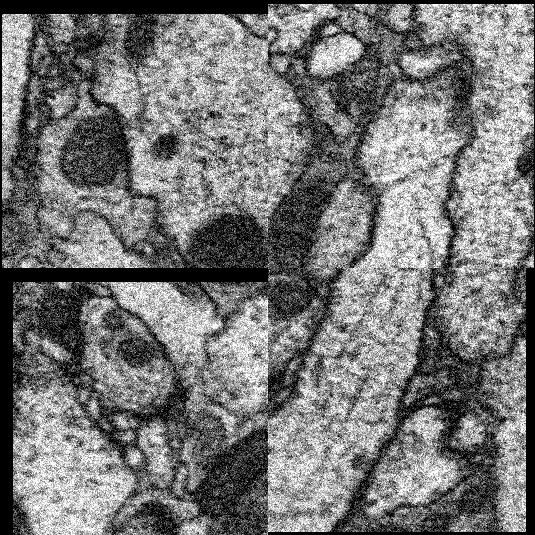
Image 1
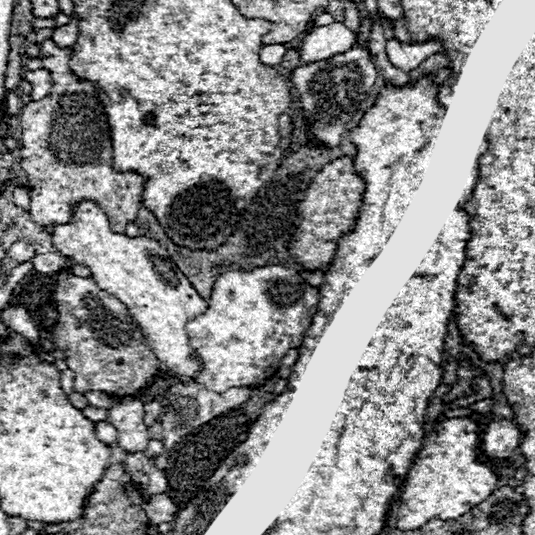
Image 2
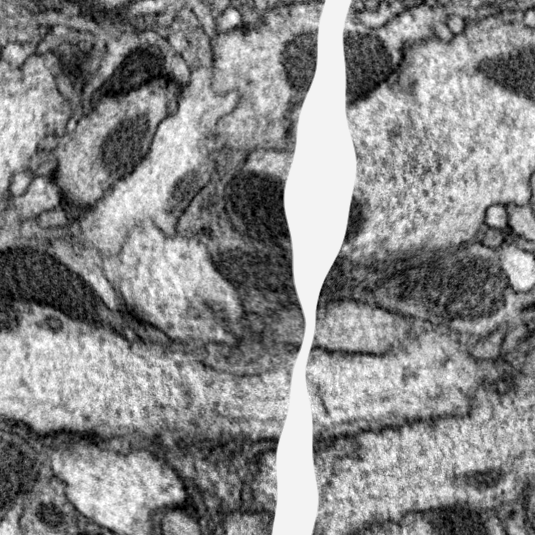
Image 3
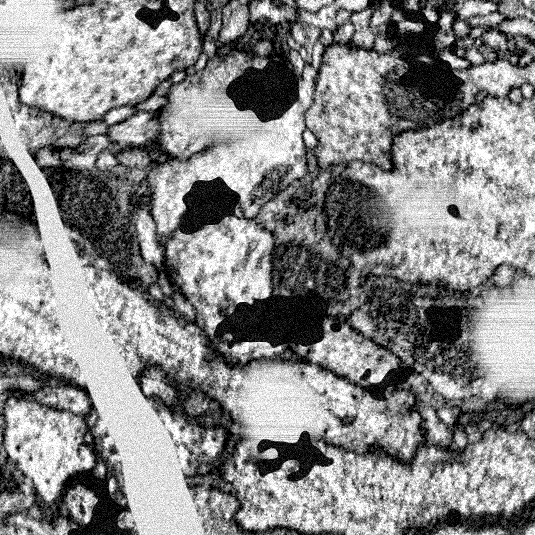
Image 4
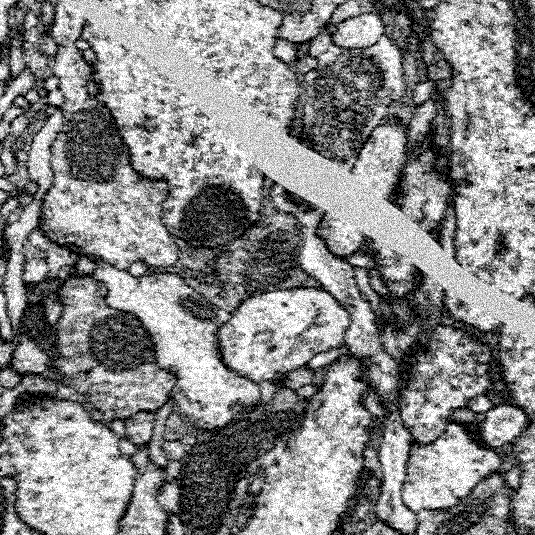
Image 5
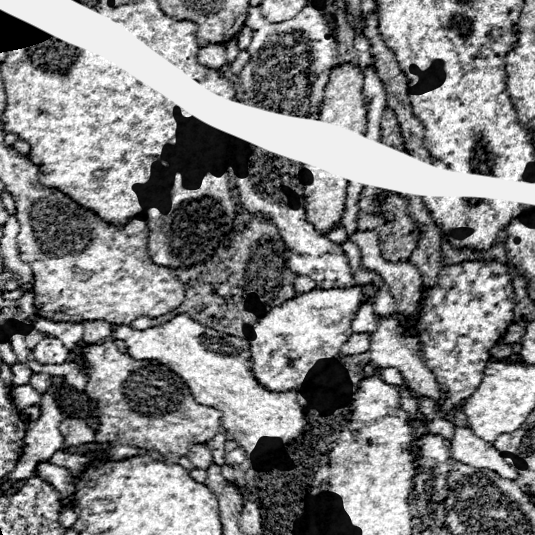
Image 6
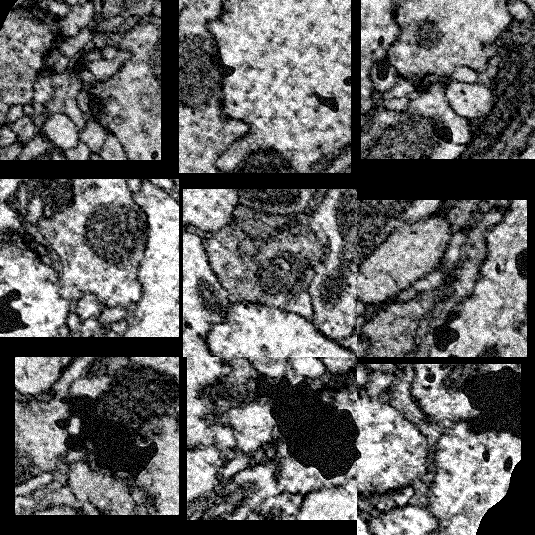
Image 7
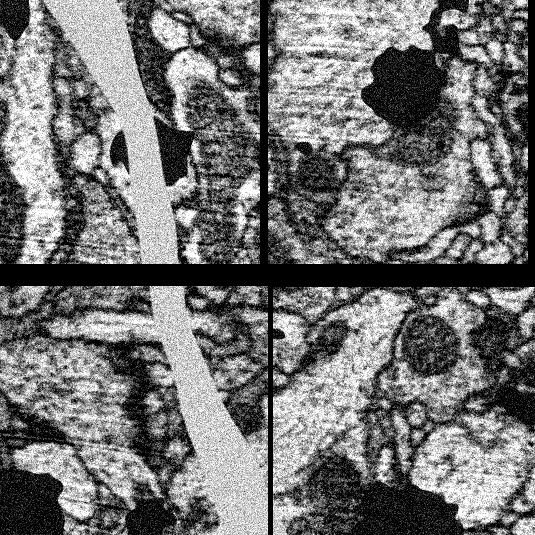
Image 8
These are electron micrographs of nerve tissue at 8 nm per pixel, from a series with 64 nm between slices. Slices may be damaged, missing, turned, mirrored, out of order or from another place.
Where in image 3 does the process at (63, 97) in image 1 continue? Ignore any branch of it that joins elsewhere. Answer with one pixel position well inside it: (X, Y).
(377, 18)

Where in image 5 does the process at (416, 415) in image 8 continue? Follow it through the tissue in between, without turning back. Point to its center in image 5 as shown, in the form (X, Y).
(140, 425)

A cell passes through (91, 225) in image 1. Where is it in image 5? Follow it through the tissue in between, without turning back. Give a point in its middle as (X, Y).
(184, 325)

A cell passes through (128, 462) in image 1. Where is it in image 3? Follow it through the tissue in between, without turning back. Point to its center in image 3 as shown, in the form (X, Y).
(18, 187)

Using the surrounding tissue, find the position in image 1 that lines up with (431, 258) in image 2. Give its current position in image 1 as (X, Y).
(414, 253)

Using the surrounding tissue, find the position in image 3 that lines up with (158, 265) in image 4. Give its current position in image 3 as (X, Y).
(124, 310)

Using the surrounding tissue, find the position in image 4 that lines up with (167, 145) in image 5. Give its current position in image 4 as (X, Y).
(434, 172)

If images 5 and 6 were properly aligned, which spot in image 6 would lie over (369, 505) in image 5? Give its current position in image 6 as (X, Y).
(443, 454)

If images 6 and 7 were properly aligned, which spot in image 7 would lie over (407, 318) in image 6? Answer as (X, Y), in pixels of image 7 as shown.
(351, 384)

